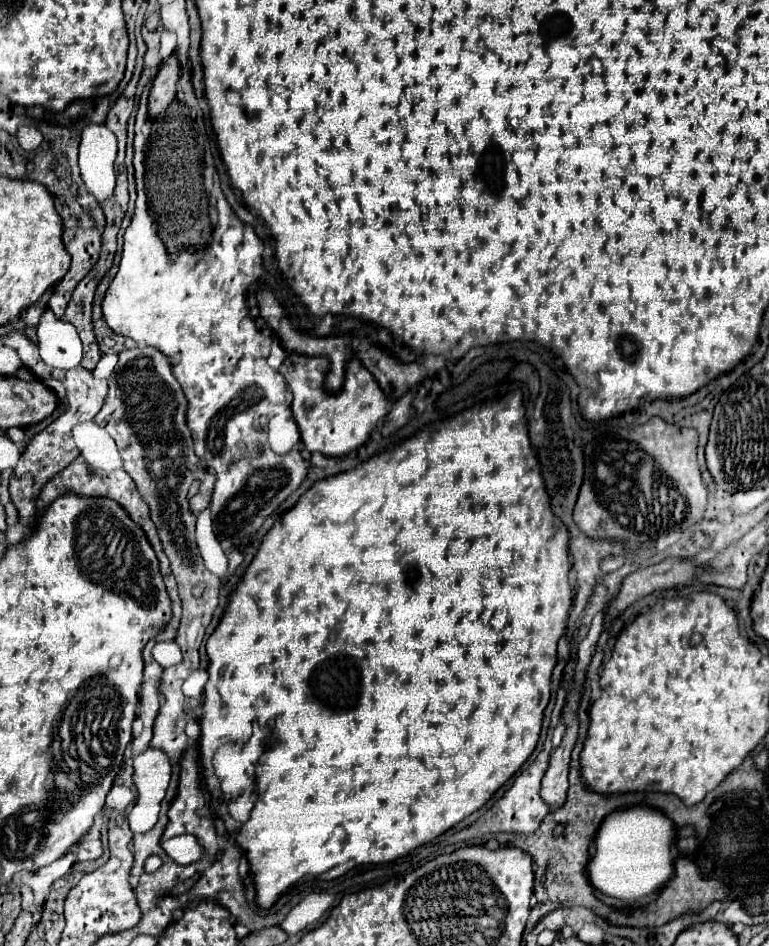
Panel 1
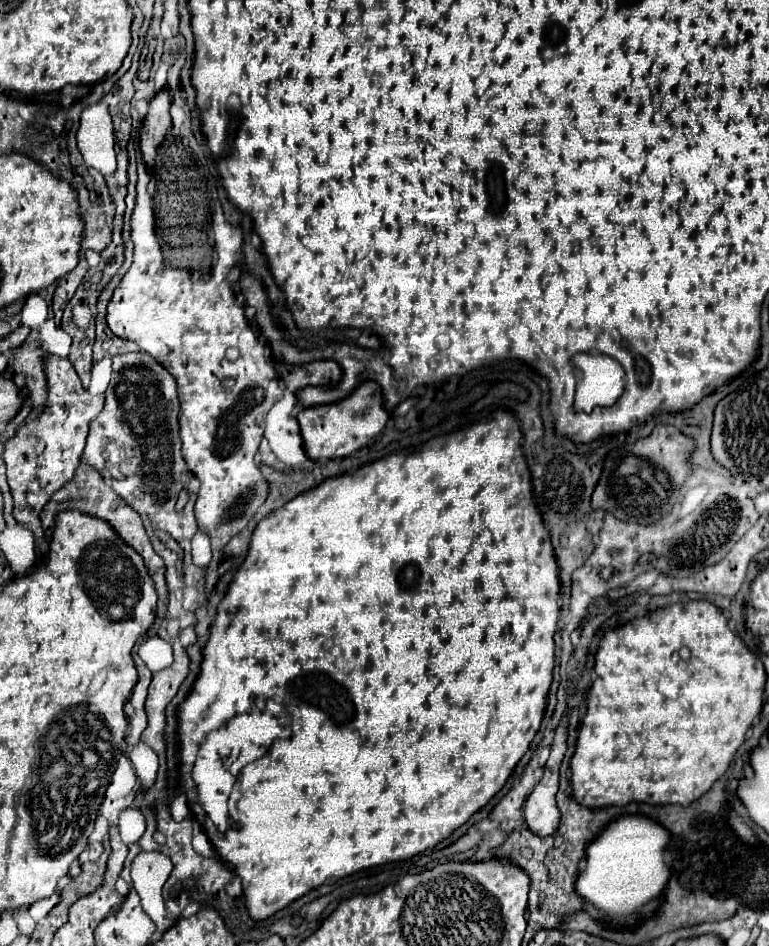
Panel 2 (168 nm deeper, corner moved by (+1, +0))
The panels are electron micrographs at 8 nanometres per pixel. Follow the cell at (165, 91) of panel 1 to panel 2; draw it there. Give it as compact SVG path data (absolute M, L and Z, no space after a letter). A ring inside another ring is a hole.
M162 89L148 107L148 115L144 119L144 125L140 129L140 151L146 167L154 169L154 159L158 153L160 143L164 141L168 129L170 129L170 91Z

